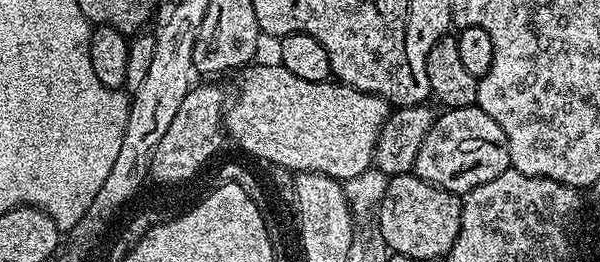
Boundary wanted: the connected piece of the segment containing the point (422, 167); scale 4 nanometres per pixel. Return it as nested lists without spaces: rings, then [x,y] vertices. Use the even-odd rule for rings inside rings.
[[[477,105],[448,108],[433,121],[422,148],[418,148],[414,172],[422,180],[461,196],[482,184],[490,184],[511,167],[506,133]]]

